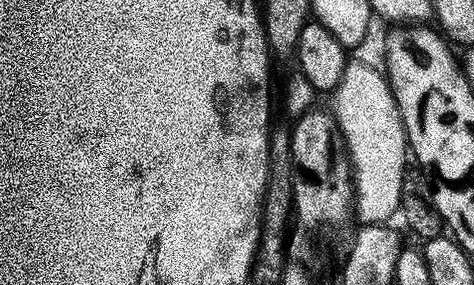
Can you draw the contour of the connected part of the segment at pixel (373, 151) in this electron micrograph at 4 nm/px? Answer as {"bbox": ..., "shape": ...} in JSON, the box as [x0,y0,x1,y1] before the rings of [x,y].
{"bbox":[330,59,408,225],"shape":[[[349,59],[342,70],[342,78],[330,93],[332,99],[330,115],[334,121],[335,131],[339,139],[340,136],[344,139],[344,148],[348,151],[346,160],[350,165],[350,179],[354,189],[354,216],[360,219],[358,221],[361,225],[387,225],[391,221],[391,216],[397,215],[402,178],[406,171],[404,156],[406,160],[408,140],[404,136],[404,123],[387,79],[382,75],[381,69],[376,68],[371,68],[364,60]]]}

